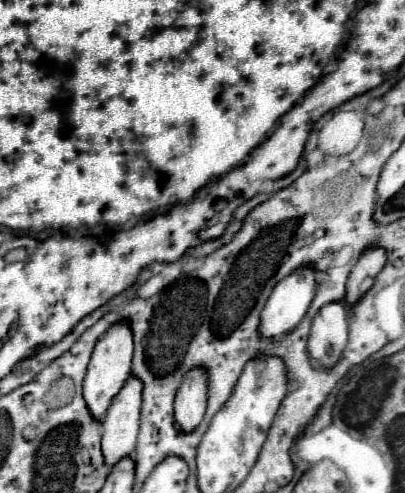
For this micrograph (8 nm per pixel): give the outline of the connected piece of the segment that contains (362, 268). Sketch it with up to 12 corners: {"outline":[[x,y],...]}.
{"outline":[[385,249],[361,253],[347,279],[345,301],[355,303],[385,267]]}

